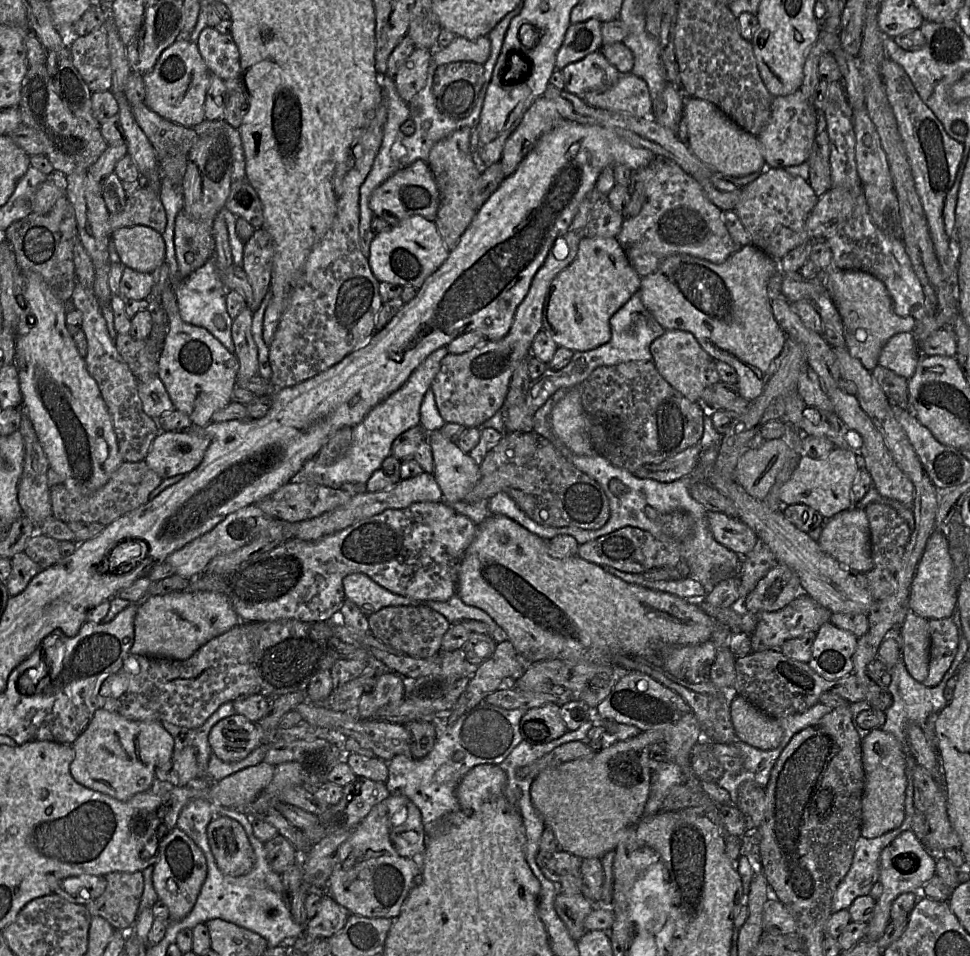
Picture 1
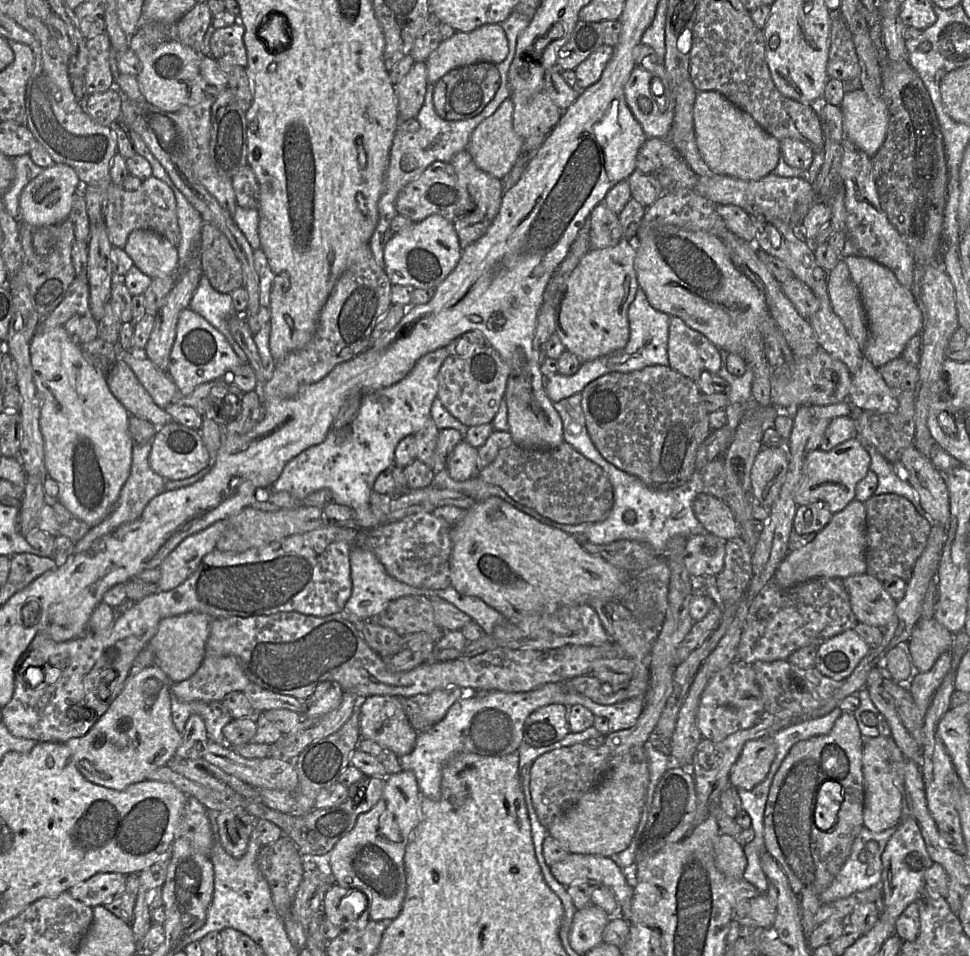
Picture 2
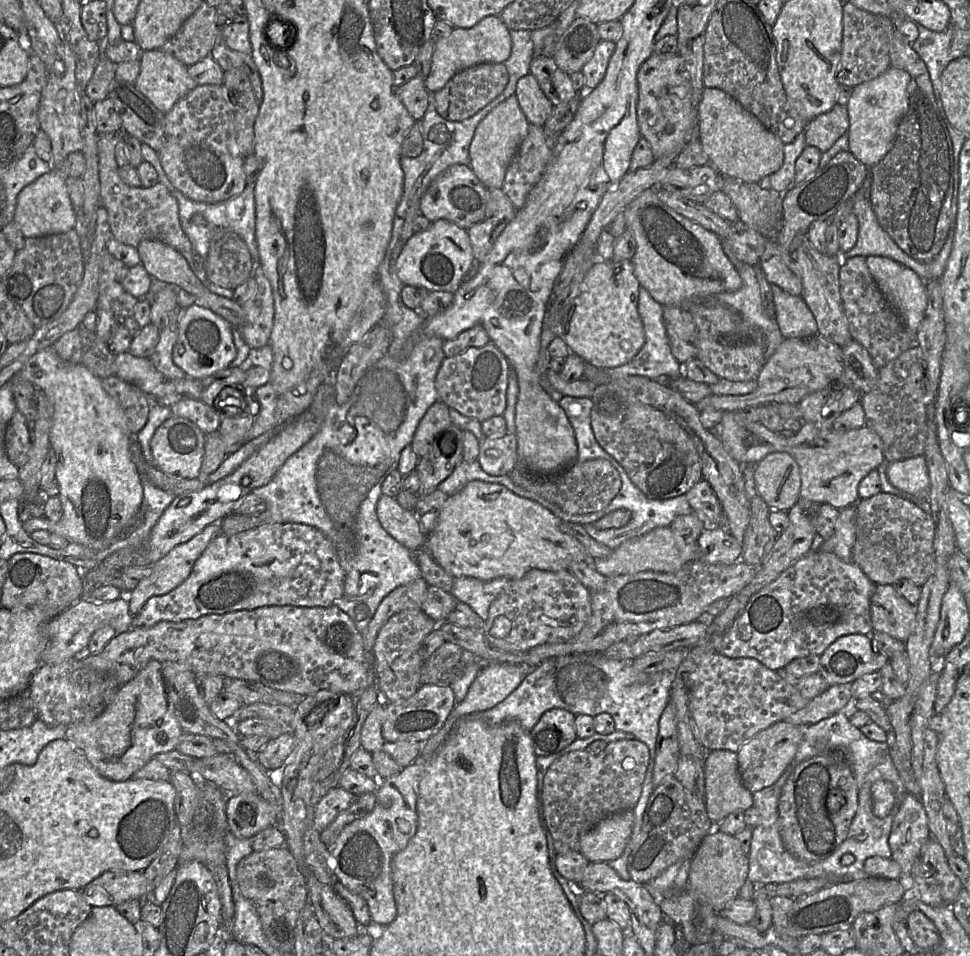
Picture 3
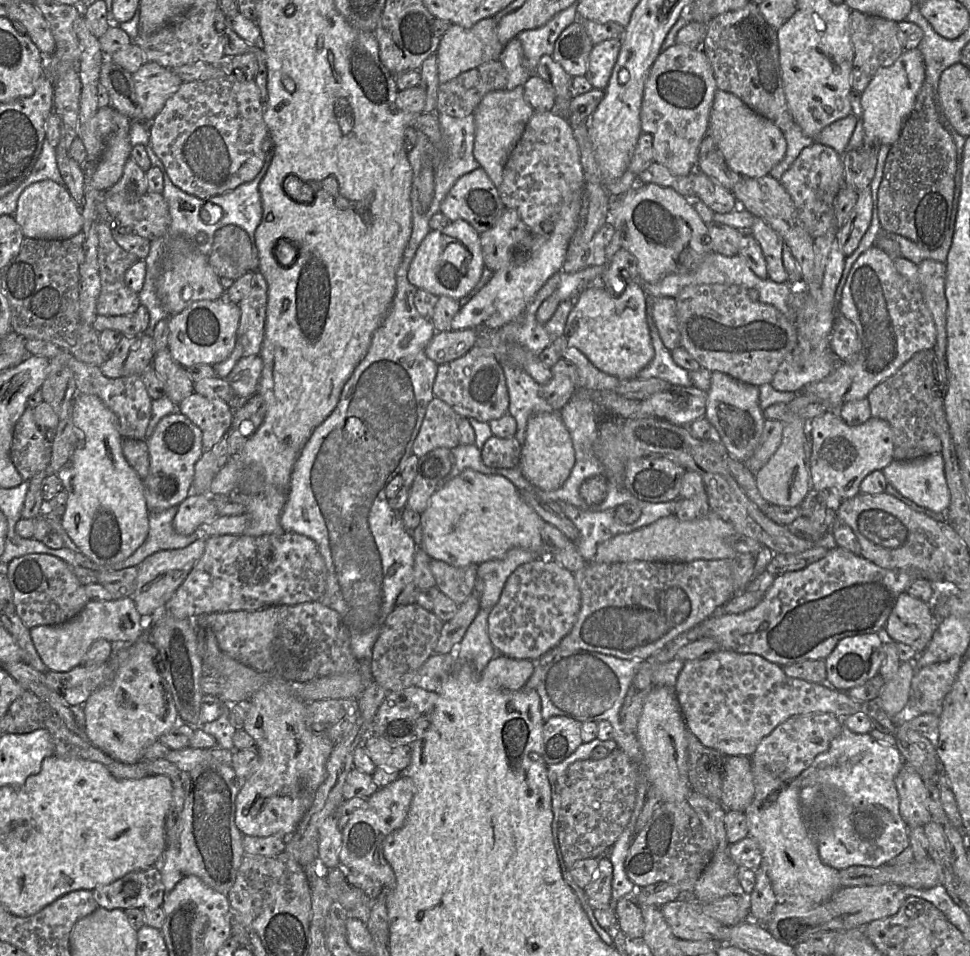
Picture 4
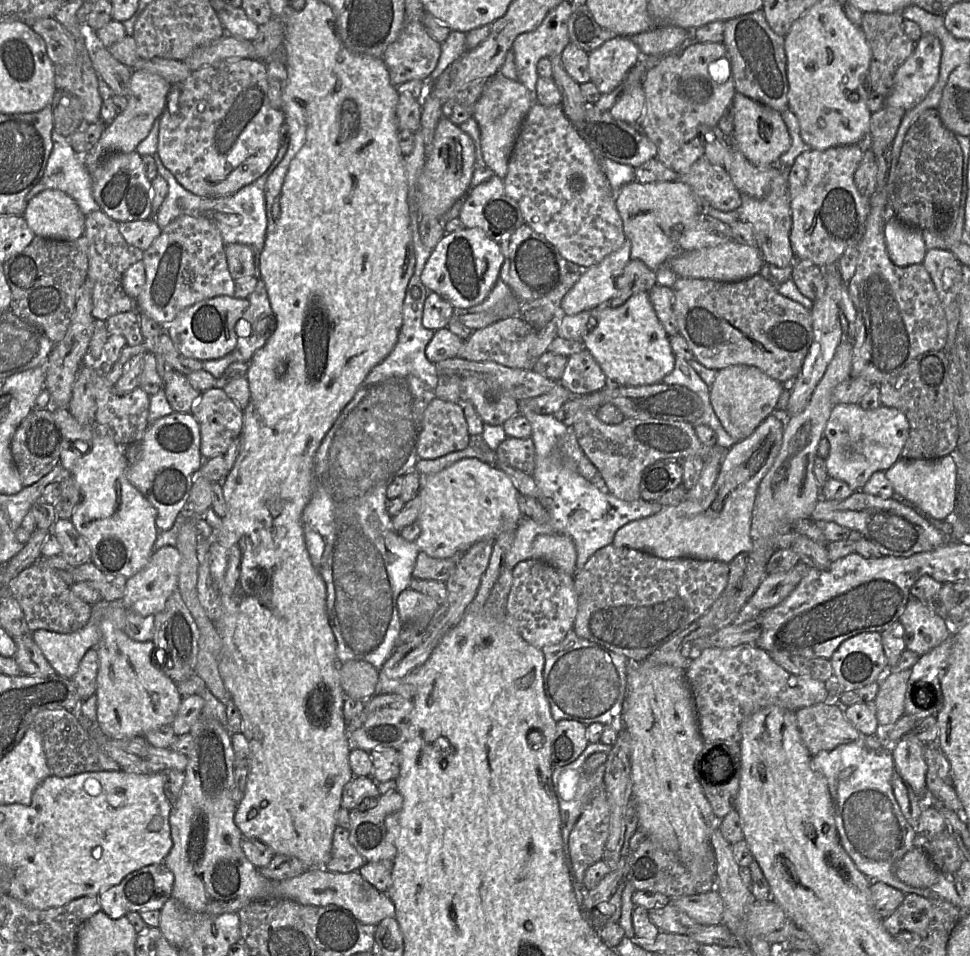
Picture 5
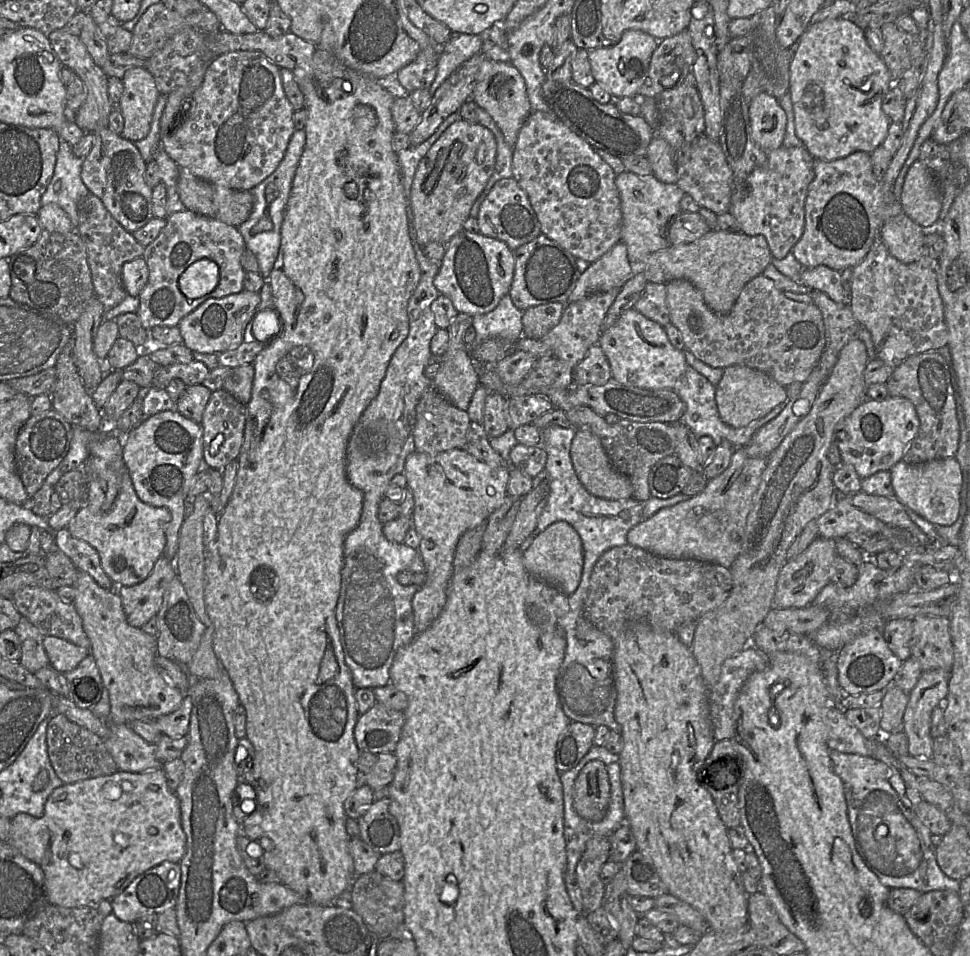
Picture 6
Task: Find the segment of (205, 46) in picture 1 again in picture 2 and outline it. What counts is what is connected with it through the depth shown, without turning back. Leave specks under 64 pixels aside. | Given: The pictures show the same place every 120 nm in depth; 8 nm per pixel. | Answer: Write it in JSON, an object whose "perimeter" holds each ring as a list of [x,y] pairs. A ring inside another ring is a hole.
{"perimeter":[[[238,20],[232,26],[215,30],[210,40],[210,56],[215,60],[246,67],[244,33],[245,28]]]}

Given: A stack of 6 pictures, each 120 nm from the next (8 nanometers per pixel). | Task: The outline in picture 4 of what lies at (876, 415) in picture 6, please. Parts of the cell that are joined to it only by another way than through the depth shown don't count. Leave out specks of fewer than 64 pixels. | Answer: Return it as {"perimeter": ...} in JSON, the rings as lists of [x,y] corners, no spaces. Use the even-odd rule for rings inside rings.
{"perimeter":[[[827,411],[808,422],[812,441],[809,460],[811,489],[831,490],[841,500],[853,498],[860,493],[860,484],[874,471],[882,471],[894,461],[894,433],[890,424],[871,417],[867,422],[850,426],[837,412]]]}

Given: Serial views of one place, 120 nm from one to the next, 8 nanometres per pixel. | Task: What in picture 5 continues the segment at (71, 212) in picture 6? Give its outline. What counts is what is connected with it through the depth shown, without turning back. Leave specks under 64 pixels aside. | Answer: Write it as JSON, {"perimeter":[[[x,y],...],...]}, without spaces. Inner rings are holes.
{"perimeter":[[[54,131],[52,143],[44,174],[28,193],[27,199],[47,189],[59,190],[70,196],[85,216],[100,210],[92,194],[92,178],[83,163],[82,154],[74,151],[69,137]]]}

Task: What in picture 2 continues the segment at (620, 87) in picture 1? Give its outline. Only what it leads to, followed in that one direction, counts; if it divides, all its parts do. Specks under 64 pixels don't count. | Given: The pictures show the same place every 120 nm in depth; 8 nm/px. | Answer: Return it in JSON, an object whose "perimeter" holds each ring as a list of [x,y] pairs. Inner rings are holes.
{"perimeter":[[[658,58],[657,64],[664,69],[663,80],[660,80],[664,87],[662,96],[655,96],[651,89],[652,81],[657,76],[641,66],[632,70],[624,86],[624,95],[629,109],[647,138],[668,139],[676,101],[670,90],[664,60]]]}

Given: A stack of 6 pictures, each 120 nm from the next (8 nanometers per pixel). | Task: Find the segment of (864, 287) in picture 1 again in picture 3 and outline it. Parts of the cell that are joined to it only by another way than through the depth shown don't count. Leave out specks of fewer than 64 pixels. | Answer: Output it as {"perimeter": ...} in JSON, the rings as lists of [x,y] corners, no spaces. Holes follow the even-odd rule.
{"perimeter":[[[867,256],[866,264],[904,326],[917,333],[927,307],[924,280],[914,270],[887,257]]]}

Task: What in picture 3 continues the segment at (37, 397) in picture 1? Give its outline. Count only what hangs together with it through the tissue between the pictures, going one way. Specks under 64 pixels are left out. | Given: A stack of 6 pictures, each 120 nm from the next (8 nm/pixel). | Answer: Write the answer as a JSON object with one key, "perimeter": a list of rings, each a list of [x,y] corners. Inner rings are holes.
{"perimeter":[[[53,346],[33,355],[17,374],[43,391],[53,406],[49,441],[51,450],[57,455],[55,481],[60,488],[58,497],[64,511],[58,522],[46,517],[31,517],[23,523],[24,530],[29,535],[37,530],[46,530],[66,538],[69,542],[95,550],[108,547],[133,523],[143,500],[142,476],[129,454],[133,436],[128,429],[124,410],[105,391],[101,378],[82,363],[65,362]]]}

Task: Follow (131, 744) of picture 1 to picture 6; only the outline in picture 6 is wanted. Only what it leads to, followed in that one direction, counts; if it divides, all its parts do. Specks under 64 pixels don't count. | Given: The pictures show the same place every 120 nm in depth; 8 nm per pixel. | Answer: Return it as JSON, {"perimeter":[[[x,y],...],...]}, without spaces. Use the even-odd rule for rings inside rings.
{"perimeter":[[[79,570],[72,586],[76,589],[73,604],[90,641],[90,653],[96,661],[103,686],[109,692],[108,721],[129,724],[134,720],[158,718],[175,711],[185,694],[157,670],[154,662],[157,654],[156,636],[131,626],[126,620],[118,592],[101,587],[87,572]]]}

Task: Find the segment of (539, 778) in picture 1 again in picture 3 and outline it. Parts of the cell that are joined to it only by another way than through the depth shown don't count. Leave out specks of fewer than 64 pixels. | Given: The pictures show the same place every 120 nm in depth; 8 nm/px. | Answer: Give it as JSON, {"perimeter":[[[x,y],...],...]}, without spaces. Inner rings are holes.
{"perimeter":[[[632,810],[621,811],[603,818],[579,840],[579,852],[591,863],[609,862],[618,858],[630,838],[634,815]]]}

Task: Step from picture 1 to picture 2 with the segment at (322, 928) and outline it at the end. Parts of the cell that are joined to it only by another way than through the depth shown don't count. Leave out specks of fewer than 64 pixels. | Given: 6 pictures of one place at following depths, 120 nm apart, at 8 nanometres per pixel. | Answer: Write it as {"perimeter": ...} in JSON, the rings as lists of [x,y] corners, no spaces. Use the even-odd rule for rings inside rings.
{"perimeter":[[[336,883],[326,892],[322,907],[326,919],[342,931],[362,929],[371,920],[365,895]]]}

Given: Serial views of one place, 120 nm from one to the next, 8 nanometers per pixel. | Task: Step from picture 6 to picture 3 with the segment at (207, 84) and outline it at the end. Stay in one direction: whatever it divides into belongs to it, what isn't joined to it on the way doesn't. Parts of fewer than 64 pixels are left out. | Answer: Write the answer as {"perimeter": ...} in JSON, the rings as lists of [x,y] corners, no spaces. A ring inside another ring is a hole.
{"perimeter":[[[198,85],[165,114],[165,144],[157,153],[170,182],[189,199],[206,203],[222,202],[236,197],[246,188],[245,157],[240,152],[237,136],[241,125],[250,125],[254,131],[260,105],[255,94],[241,99],[243,104],[236,106],[223,85]]]}

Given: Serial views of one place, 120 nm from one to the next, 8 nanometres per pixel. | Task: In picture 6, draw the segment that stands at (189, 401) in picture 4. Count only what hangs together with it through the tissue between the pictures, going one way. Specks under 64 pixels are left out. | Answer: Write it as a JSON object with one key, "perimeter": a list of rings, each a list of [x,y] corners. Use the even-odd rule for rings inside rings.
{"perimeter":[[[224,389],[211,393],[200,423],[203,431],[204,466],[222,471],[228,463],[238,459],[244,439],[245,422],[246,405]]]}

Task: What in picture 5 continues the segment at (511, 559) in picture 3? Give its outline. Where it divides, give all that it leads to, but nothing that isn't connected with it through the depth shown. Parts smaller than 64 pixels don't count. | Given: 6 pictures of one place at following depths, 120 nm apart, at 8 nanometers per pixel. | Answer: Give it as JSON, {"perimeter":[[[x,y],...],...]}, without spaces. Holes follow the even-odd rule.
{"perimeter":[[[463,458],[436,474],[420,475],[418,491],[421,506],[417,521],[420,534],[415,543],[419,551],[434,558],[448,558],[465,552],[476,542],[496,538],[503,532],[518,528],[524,517],[518,505],[518,491],[512,479],[502,470],[477,458]]]}

